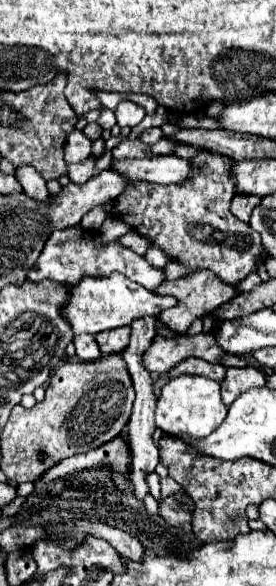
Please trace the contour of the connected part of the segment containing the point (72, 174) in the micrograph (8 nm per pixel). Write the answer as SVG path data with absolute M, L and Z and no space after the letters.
M84 159L76 165L70 163L68 165L68 179L76 185L82 185L92 177L92 171L94 171L94 159Z

